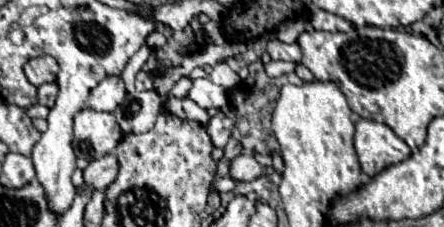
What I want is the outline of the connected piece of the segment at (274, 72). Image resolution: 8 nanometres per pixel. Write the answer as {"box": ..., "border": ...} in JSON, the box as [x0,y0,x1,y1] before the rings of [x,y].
{"box":[265,61,297,77],"border":[[[271,61],[269,65],[265,65],[265,71],[271,77],[279,77],[281,73],[291,73],[297,67],[297,63],[283,63],[283,61]]]}

